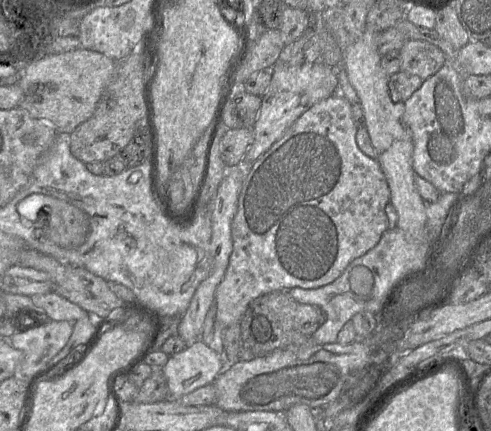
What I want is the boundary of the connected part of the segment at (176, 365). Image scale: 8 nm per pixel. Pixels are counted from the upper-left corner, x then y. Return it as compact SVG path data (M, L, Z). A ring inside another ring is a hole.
M201 339L171 356L161 368L166 378L169 397L179 399L199 387L213 383L225 368L225 352L221 356Z

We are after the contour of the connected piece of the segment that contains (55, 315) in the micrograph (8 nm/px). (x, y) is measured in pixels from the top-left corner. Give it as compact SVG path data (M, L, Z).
M54 291L30 297L35 305L45 310L51 320L76 322L89 315L86 310Z

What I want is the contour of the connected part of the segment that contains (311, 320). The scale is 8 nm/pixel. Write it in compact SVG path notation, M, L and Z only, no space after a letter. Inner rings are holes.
M273 291L263 294L250 303L240 320L242 346L250 349L255 356L269 354L287 345L306 343L312 334L323 324L325 314L315 305L299 303L287 291Z

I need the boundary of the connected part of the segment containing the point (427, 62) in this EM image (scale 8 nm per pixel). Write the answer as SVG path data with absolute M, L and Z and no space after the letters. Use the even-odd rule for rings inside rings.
M408 39L400 52L400 70L421 79L434 75L446 63L443 52L424 40Z

